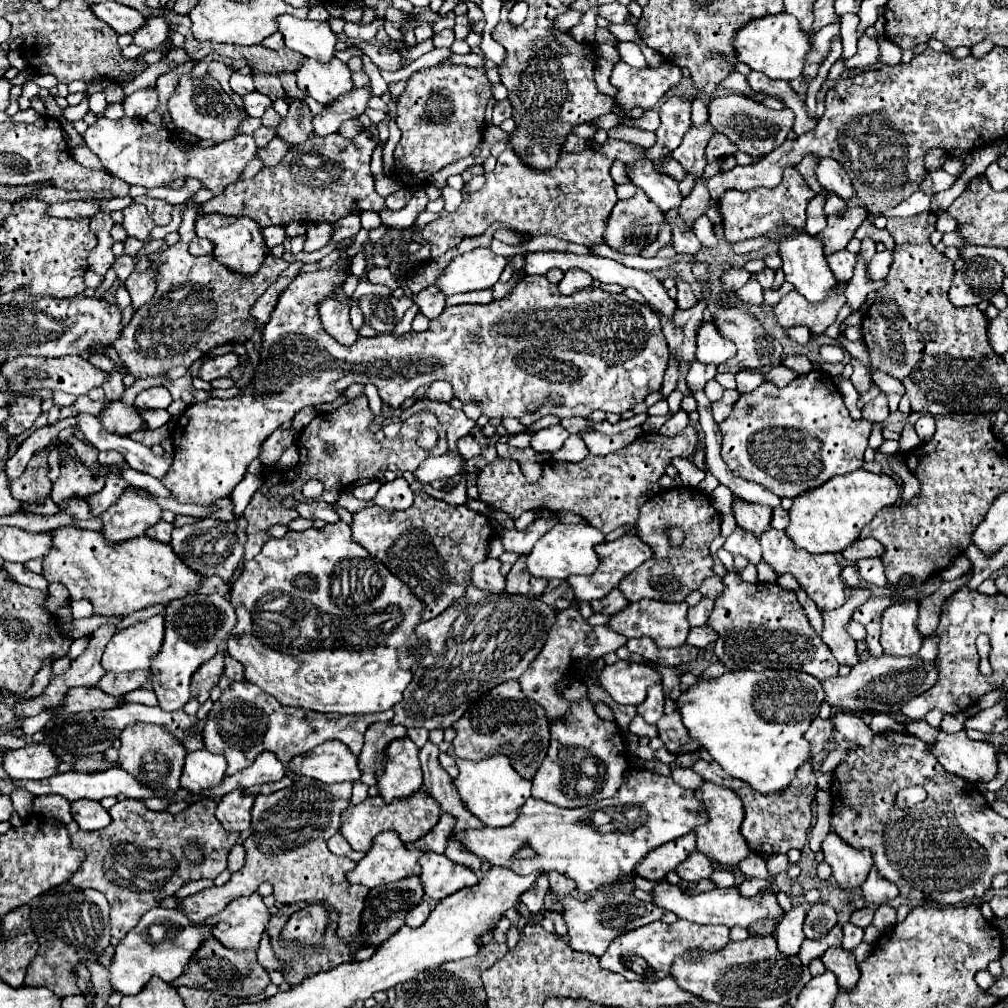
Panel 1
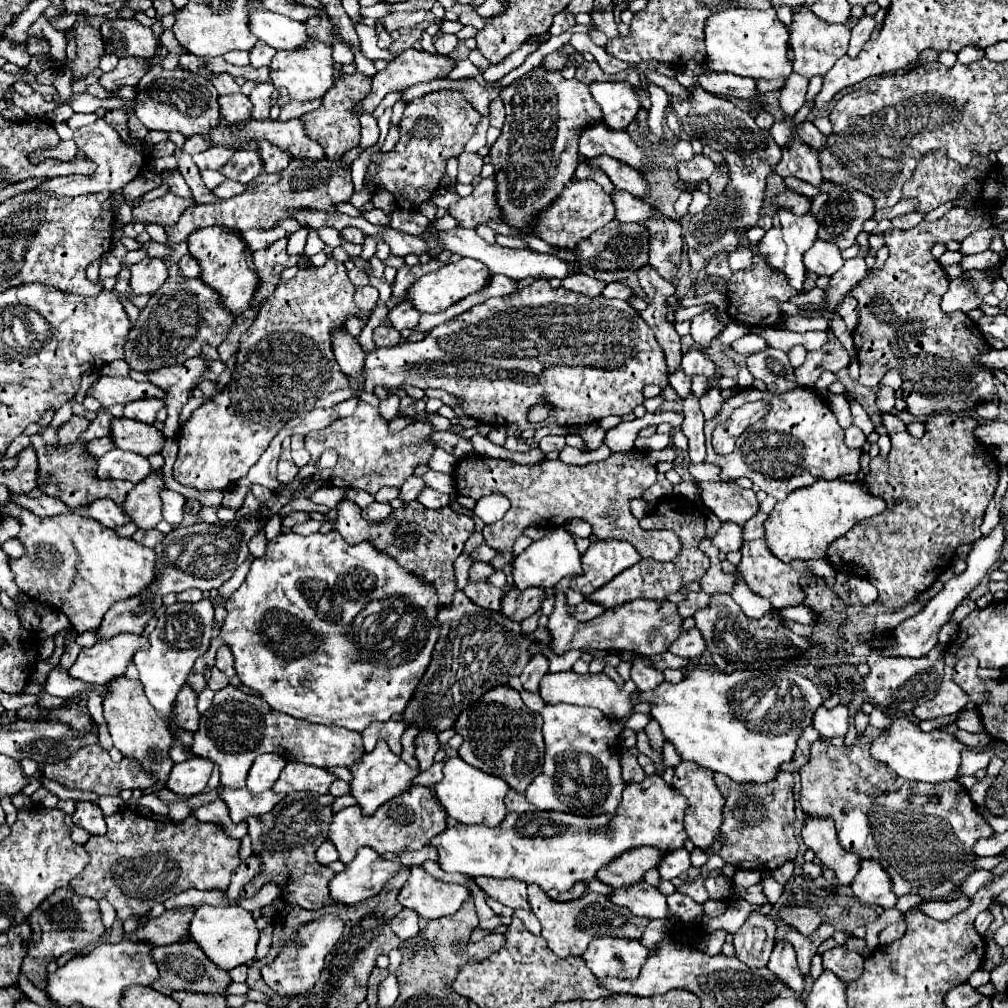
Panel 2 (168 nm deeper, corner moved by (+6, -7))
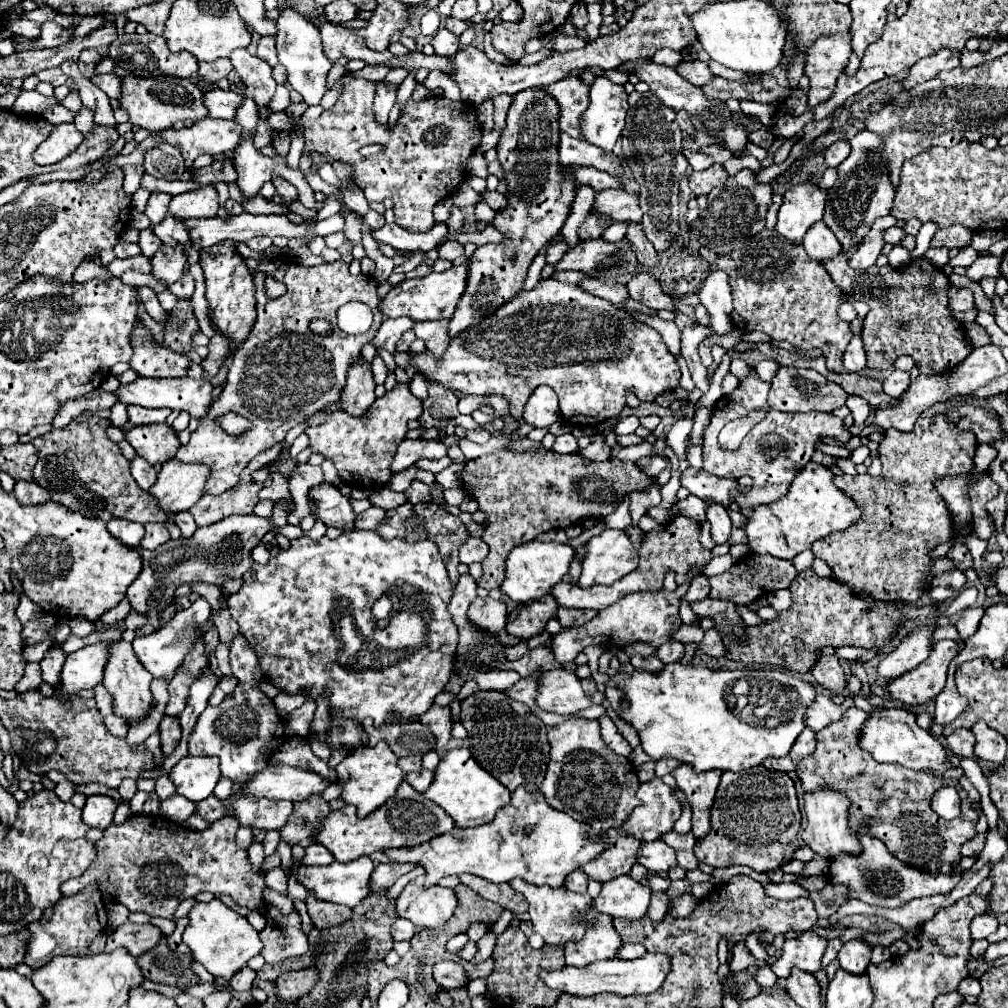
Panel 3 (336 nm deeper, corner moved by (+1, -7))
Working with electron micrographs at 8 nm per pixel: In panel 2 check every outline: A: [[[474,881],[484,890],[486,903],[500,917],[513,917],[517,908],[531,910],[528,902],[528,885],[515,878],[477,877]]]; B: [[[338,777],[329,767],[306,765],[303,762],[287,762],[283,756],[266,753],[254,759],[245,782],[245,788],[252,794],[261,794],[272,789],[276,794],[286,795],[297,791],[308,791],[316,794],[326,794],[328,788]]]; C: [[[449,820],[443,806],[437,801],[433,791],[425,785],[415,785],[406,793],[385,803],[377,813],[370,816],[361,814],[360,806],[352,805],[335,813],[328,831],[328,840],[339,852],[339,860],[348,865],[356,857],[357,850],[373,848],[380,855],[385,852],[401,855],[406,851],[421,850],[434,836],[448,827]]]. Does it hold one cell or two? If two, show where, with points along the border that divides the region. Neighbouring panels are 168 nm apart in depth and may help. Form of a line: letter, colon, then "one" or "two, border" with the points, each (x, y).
A: two, border (487, 896), (491, 896), (500, 903), (504, 903), (514, 909)
B: two, border (287, 762), (281, 768), (271, 788)
C: one

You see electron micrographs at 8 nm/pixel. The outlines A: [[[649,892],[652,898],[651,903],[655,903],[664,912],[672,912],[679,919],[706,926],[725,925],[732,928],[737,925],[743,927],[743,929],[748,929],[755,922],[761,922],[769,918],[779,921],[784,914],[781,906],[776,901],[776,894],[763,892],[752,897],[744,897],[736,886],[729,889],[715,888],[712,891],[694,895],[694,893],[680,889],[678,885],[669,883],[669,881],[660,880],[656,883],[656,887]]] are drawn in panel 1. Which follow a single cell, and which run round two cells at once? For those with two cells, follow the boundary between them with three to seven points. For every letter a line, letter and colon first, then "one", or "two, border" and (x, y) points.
A: one

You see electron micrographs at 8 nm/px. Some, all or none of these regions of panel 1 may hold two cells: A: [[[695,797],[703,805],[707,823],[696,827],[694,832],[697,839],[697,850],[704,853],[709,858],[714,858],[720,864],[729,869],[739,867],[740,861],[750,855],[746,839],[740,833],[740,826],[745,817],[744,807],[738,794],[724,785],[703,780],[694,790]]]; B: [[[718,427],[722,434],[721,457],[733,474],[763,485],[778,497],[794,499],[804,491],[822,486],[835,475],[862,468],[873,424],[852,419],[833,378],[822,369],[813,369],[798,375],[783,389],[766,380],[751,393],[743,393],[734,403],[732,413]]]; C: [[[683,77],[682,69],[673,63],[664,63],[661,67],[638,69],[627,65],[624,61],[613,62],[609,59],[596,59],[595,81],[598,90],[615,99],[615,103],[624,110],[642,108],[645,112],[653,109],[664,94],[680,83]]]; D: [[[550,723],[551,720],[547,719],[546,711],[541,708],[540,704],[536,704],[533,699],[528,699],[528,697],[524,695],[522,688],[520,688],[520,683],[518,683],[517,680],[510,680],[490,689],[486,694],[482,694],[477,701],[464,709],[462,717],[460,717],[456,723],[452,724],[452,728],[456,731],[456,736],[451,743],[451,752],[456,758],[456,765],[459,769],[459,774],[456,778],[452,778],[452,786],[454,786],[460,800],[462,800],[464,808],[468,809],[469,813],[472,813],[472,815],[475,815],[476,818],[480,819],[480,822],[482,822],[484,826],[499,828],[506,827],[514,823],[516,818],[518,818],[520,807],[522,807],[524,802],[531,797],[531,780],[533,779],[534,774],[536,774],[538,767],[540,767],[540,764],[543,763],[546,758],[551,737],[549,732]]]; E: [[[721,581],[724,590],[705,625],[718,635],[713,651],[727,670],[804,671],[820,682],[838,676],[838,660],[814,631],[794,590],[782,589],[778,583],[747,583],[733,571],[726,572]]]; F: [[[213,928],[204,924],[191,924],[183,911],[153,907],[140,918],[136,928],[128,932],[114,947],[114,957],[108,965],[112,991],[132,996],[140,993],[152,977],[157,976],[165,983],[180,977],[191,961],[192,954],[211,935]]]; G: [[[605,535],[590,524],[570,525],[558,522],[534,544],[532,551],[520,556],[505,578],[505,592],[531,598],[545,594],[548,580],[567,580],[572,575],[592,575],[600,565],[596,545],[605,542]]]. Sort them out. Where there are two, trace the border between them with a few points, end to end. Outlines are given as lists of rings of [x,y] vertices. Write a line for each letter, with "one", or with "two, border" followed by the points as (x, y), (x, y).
A: one
B: one
C: two, border (615, 62), (609, 76), (609, 82), (613, 88), (613, 96)
D: two, border (456, 758), (476, 760), (502, 753), (509, 758), (511, 766), (521, 776), (530, 780)
E: one
F: one
G: two, border (527, 555), (524, 559), (527, 570), (534, 576), (543, 577), (547, 580)

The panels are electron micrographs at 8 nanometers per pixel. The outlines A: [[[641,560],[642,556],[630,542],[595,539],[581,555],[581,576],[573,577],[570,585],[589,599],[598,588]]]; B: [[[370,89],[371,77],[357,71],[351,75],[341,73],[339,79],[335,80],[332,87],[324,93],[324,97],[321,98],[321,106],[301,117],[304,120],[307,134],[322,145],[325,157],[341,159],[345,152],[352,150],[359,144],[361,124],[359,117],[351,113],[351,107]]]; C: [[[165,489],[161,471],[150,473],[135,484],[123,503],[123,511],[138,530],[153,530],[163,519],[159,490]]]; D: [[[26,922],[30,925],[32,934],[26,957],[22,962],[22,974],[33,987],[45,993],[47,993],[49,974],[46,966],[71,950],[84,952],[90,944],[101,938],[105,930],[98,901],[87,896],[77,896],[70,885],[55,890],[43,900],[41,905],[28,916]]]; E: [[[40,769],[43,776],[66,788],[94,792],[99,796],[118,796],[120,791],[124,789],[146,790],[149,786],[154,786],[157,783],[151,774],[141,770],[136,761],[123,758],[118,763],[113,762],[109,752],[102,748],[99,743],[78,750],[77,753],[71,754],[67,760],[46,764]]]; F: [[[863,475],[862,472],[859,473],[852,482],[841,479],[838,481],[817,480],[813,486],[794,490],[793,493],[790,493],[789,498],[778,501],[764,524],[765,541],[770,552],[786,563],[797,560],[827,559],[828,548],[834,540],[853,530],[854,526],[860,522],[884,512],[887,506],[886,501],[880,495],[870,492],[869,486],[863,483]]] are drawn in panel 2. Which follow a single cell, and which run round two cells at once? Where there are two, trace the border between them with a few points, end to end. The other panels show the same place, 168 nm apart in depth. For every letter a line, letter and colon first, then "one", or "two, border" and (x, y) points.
A: one
B: one
C: one
D: one
E: one
F: one

